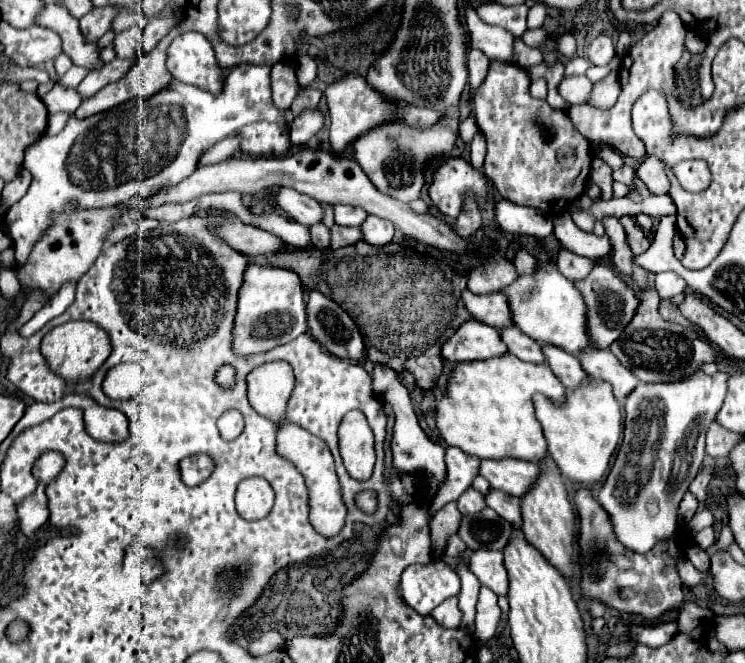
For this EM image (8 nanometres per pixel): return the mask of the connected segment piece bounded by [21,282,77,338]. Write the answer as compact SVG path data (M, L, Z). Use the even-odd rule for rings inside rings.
M75 282L63 284L61 290L59 290L59 294L55 294L55 298L51 298L51 302L47 302L47 304L21 328L21 336L29 338L29 336L35 334L39 328L43 328L43 324L47 324L51 318L63 314L65 308L67 308L67 306L73 302L73 298L75 298L75 286L77 286Z

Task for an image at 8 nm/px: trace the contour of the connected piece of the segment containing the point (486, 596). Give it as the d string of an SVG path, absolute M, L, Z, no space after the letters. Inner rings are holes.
M481 588L479 602L477 602L477 618L475 618L475 640L485 644L497 630L497 622L501 616L498 606L498 596L489 588Z

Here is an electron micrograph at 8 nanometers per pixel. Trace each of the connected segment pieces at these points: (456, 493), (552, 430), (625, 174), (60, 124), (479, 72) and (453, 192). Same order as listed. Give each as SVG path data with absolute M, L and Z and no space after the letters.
M449 446L445 454L445 464L447 464L447 482L435 496L429 508L429 516L433 516L447 502L457 500L467 488L471 488L473 480L479 476L481 460L475 460L475 456L467 456L463 450Z
M591 380L583 392L569 390L565 404L551 404L551 400L535 396L535 410L547 440L549 456L561 470L563 478L585 486L599 482L609 470L611 456L623 434L621 406L613 396L611 386L603 384L603 380Z
M623 164L619 170L613 170L612 177L613 180L617 180L617 182L627 184L631 190L635 188L635 184L633 184L633 168L631 168L629 164Z
M65 112L49 114L48 123L46 127L46 134L55 135L59 133L65 127L69 116L70 115Z
M471 50L467 56L467 68L469 68L469 88L477 88L483 82L483 76L487 74L487 62L489 58L481 50Z
M463 158L441 160L433 170L433 180L429 186L431 204L447 218L455 220L461 212L461 194L465 188L473 188L481 182L481 174L473 170Z

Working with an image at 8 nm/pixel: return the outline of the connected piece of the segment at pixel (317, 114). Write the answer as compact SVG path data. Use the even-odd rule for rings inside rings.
M307 110L301 116L293 120L291 126L291 142L297 146L305 146L309 138L313 138L323 124L323 112L321 110Z

